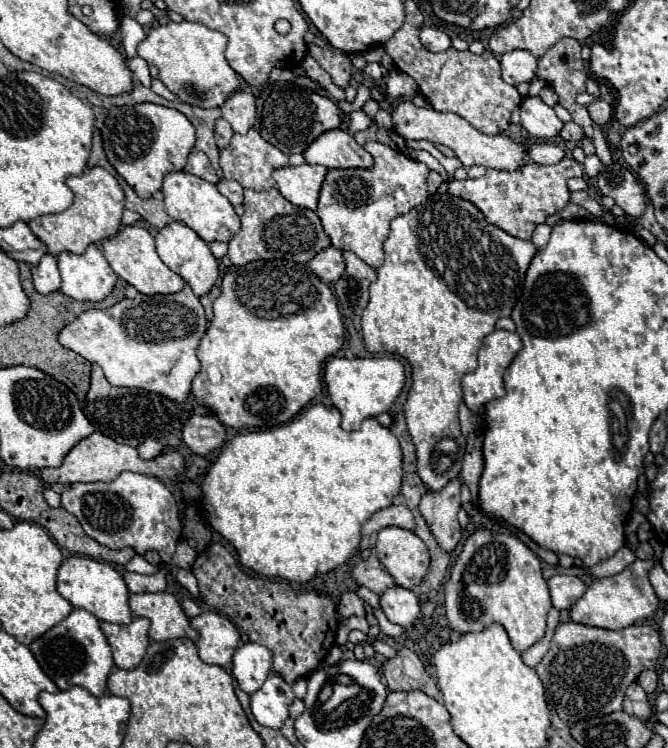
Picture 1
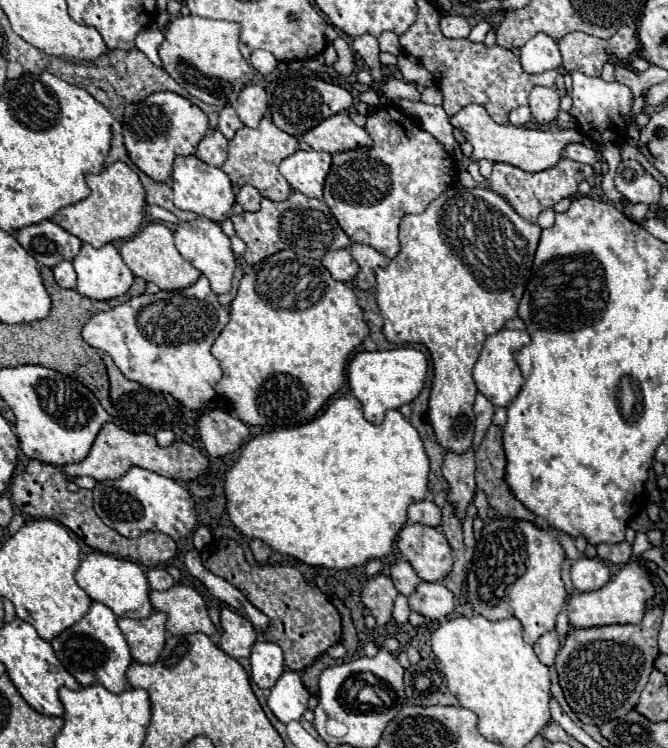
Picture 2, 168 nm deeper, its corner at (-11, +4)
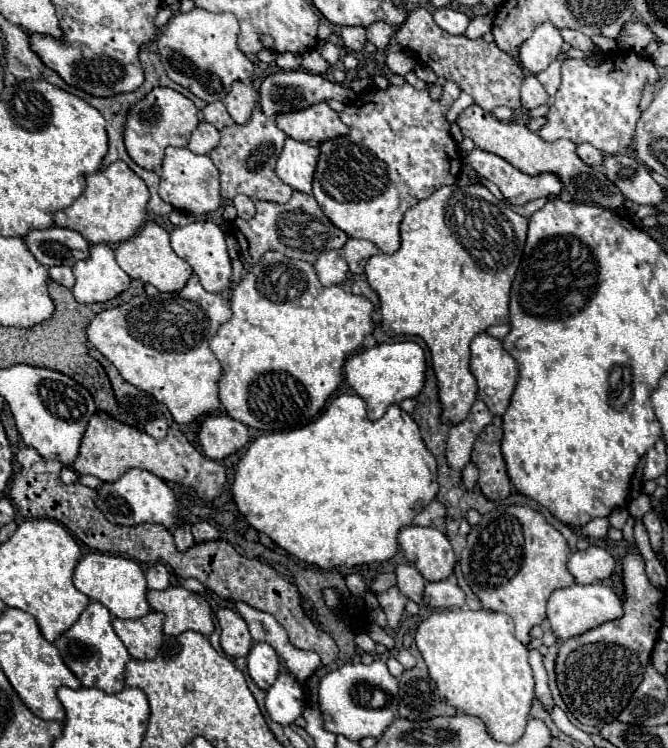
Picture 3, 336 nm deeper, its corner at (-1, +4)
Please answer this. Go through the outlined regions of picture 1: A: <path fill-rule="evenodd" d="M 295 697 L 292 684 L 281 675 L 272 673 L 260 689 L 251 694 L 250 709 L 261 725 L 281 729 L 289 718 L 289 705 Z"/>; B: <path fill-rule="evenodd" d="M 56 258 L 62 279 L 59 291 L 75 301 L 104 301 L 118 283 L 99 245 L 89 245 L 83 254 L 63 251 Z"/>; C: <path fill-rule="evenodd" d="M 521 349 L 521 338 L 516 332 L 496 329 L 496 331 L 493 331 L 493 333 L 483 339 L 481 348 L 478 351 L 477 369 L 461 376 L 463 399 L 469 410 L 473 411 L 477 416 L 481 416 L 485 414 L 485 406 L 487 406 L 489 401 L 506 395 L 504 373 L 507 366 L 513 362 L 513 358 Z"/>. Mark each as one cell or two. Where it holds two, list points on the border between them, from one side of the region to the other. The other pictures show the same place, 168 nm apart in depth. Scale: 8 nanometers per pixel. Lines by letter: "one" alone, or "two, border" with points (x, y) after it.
A: one
B: one
C: one

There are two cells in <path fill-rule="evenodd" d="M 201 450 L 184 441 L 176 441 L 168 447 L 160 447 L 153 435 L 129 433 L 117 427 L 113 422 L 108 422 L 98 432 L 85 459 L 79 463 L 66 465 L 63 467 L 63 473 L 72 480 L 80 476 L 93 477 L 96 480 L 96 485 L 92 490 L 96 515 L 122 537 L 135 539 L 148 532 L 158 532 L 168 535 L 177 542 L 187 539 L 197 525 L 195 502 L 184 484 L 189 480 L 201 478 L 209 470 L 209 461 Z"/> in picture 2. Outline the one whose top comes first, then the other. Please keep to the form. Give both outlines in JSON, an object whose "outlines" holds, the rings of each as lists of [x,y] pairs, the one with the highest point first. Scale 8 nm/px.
{"outlines":[[[[108,422],[98,432],[98,436],[96,436],[85,459],[79,463],[66,465],[63,467],[63,473],[68,479],[73,480],[75,477],[88,476],[93,477],[97,482],[120,479],[131,467],[136,466],[185,484],[189,480],[201,478],[209,470],[209,461],[201,450],[184,441],[176,441],[168,447],[160,447],[153,435],[129,433],[117,427],[113,422]]],[[[131,467],[120,479],[97,481],[92,494],[96,515],[110,529],[128,539],[158,532],[177,542],[187,539],[197,525],[197,509],[186,485],[142,467]]]]}

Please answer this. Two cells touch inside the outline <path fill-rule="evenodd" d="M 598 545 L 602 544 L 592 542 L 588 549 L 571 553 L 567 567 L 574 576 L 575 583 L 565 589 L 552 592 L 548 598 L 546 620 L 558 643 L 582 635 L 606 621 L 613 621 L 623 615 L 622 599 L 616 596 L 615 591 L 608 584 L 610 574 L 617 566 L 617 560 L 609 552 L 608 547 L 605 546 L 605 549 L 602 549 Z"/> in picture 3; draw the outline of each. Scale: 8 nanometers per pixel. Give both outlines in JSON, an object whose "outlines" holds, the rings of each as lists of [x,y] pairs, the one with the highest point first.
{"outlines":[[[[592,542],[588,549],[577,550],[571,553],[568,559],[568,571],[574,576],[575,583],[588,585],[591,583],[608,582],[610,574],[615,571],[617,560],[605,549],[598,547],[602,545]]],[[[608,582],[579,585],[574,583],[565,589],[552,592],[547,602],[546,620],[549,627],[557,638],[558,643],[567,641],[571,637],[577,637],[623,615],[621,598],[616,596],[615,591],[609,587]]]]}

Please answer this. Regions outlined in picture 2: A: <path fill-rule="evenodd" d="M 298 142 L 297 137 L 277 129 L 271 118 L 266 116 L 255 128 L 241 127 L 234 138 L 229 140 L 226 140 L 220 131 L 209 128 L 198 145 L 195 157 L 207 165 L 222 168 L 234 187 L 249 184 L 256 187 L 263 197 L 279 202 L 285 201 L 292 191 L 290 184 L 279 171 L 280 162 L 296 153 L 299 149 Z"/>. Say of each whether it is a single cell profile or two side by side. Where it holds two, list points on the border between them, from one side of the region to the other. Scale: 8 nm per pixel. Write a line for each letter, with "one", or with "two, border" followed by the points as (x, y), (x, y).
A: two, border (228, 140), (226, 157), (221, 167)

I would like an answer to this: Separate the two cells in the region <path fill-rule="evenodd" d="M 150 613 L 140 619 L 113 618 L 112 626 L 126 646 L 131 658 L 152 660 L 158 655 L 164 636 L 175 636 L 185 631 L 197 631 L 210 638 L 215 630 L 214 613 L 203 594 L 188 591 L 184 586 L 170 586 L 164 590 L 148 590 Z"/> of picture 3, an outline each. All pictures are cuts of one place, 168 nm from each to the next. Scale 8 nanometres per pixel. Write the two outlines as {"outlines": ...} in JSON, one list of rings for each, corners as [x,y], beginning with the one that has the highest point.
{"outlines":[[[[170,586],[164,590],[148,590],[147,601],[151,610],[165,615],[165,636],[192,630],[210,638],[215,630],[214,613],[203,594],[188,591],[184,586]]],[[[150,610],[148,615],[140,619],[113,618],[112,626],[131,658],[152,660],[158,655],[165,636],[164,620],[165,615]]]]}

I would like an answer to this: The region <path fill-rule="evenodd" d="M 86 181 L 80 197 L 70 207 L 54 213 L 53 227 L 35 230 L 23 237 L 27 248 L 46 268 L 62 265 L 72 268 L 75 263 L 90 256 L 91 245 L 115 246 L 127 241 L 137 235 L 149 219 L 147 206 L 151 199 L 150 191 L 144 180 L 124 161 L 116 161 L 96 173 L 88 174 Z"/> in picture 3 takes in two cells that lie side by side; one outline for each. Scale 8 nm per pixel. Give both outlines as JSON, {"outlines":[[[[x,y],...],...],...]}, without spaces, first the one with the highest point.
{"outlines":[[[[119,160],[106,168],[100,168],[96,173],[88,174],[86,181],[80,197],[70,207],[54,213],[54,226],[78,231],[91,245],[115,246],[137,235],[149,219],[147,206],[151,196],[144,180],[124,161]]],[[[65,227],[35,230],[27,233],[23,240],[46,268],[62,265],[72,268],[75,263],[90,256],[90,242],[78,231]]]]}

